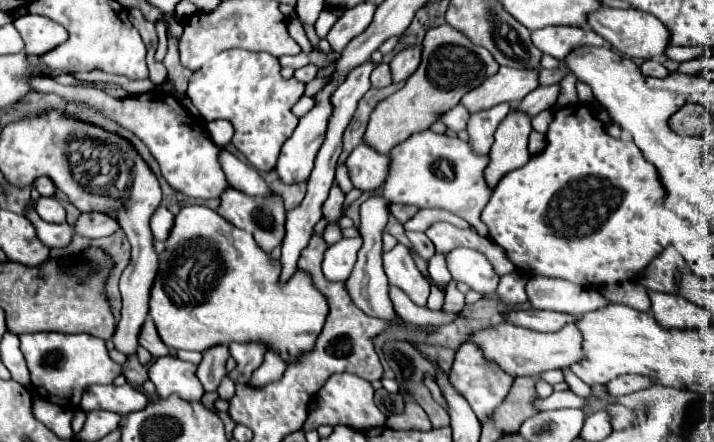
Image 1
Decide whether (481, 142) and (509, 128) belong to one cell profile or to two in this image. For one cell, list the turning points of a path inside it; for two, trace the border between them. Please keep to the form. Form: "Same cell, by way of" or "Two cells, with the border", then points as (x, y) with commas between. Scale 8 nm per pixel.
Two cells, with the border (489, 154), (495, 141), (496, 129), (506, 118), (512, 107)

